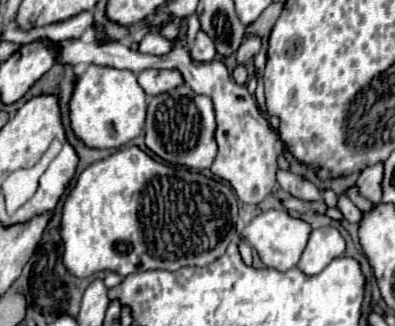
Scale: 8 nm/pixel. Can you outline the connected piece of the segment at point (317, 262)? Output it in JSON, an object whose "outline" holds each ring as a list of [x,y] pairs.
{"outline":[[[336,227],[314,229],[310,241],[300,257],[298,269],[306,275],[320,273],[332,259],[340,257],[346,251],[346,241]]]}

